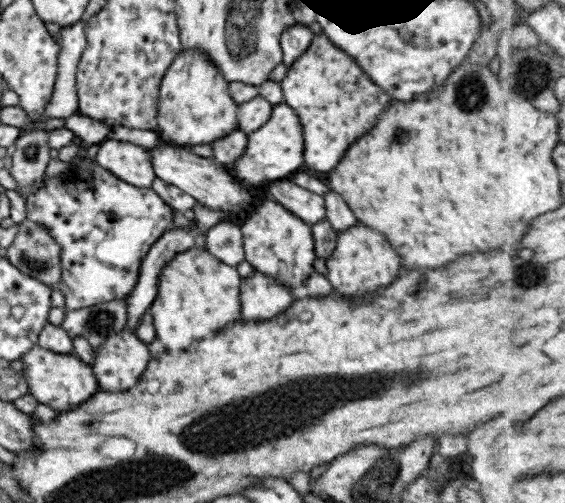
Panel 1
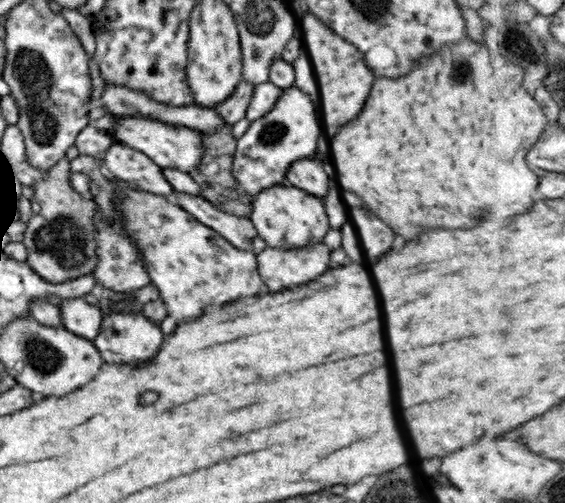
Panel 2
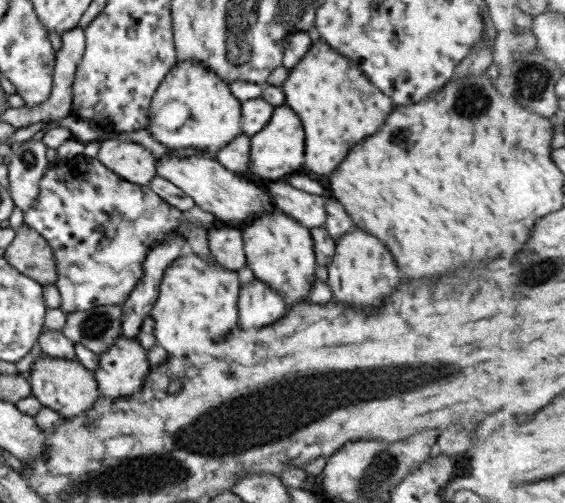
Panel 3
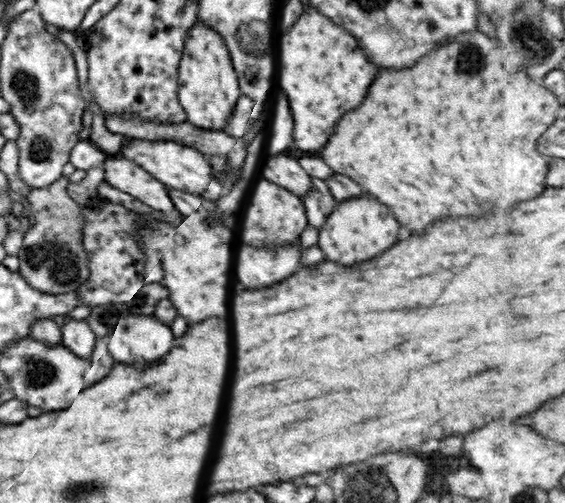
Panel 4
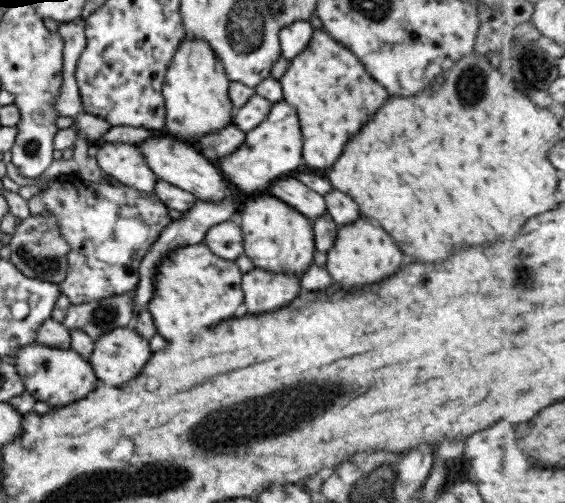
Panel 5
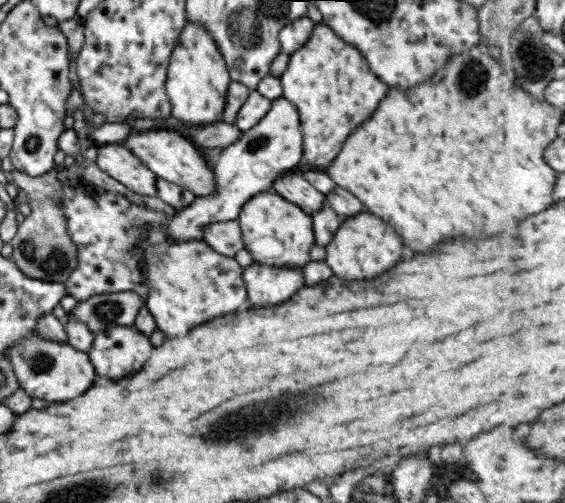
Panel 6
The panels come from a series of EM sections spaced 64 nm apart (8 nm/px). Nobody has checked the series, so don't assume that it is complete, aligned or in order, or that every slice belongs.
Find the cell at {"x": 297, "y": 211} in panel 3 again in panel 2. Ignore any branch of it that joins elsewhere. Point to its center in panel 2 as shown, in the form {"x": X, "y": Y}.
{"x": 305, "y": 175}

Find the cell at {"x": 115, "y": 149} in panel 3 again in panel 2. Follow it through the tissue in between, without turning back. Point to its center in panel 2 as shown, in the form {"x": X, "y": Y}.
{"x": 118, "y": 160}

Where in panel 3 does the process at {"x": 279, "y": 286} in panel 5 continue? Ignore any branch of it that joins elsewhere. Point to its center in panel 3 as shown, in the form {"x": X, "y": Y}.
{"x": 258, "y": 307}

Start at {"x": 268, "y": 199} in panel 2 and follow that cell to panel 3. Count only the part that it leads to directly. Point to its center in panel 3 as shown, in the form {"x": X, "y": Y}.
{"x": 277, "y": 250}

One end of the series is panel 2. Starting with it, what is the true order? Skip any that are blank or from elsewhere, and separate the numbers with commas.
2, 4, 6, 5, 1, 3

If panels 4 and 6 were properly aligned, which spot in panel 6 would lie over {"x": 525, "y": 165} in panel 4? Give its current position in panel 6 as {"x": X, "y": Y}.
{"x": 530, "y": 176}

